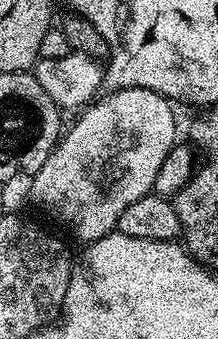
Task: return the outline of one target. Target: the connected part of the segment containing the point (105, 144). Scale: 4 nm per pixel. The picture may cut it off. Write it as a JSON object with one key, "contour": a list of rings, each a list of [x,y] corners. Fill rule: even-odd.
{"contour":[[[127,86],[118,92],[110,92],[102,95],[96,102],[90,103],[78,115],[82,116],[70,128],[68,125],[67,131],[58,140],[57,145],[53,147],[53,152],[47,158],[47,162],[43,162],[41,169],[31,178],[34,202],[42,204],[47,211],[54,212],[81,239],[81,242],[92,242],[114,231],[117,227],[119,214],[123,214],[123,210],[127,210],[127,206],[131,206],[131,202],[136,202],[138,198],[143,198],[153,192],[155,174],[159,174],[159,166],[163,166],[163,158],[167,158],[167,154],[172,150],[173,145],[178,143],[179,136],[177,136],[176,130],[173,129],[173,108],[174,105],[166,100],[165,97],[159,95],[155,90],[143,90],[140,86]]]}

